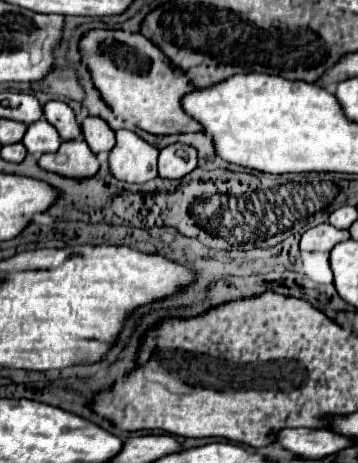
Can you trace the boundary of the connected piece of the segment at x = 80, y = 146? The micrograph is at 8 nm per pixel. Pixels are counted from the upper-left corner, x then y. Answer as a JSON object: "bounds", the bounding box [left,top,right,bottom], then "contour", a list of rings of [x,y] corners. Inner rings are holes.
{"bounds":[39,139,99,177],"contour":[[[83,139],[63,141],[59,151],[45,153],[39,159],[39,165],[45,171],[59,173],[63,177],[93,177],[99,171],[99,161],[95,153]]]}

